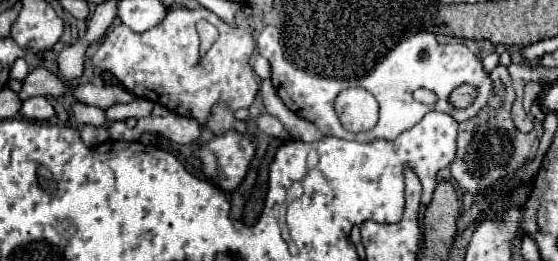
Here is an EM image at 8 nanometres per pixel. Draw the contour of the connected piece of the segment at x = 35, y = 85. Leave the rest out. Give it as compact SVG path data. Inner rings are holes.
M35 67L27 75L27 79L23 81L21 91L19 91L19 99L25 101L25 99L37 97L37 95L43 95L43 97L59 97L65 91L67 91L67 85L59 77L55 77L45 67Z

